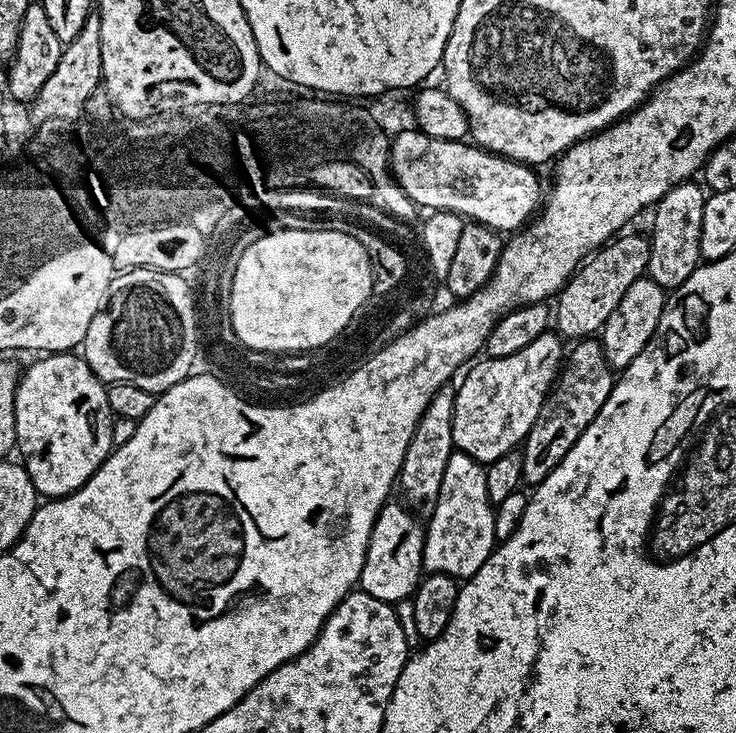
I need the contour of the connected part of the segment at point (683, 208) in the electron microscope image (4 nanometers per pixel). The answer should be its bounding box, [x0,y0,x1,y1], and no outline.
[646,180,706,292]

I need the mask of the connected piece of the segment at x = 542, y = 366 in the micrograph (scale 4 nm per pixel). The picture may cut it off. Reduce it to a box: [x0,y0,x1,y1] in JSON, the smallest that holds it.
[454,330,566,466]

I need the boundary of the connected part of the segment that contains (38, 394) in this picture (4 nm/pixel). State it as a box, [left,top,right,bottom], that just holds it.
[16,362,114,498]

